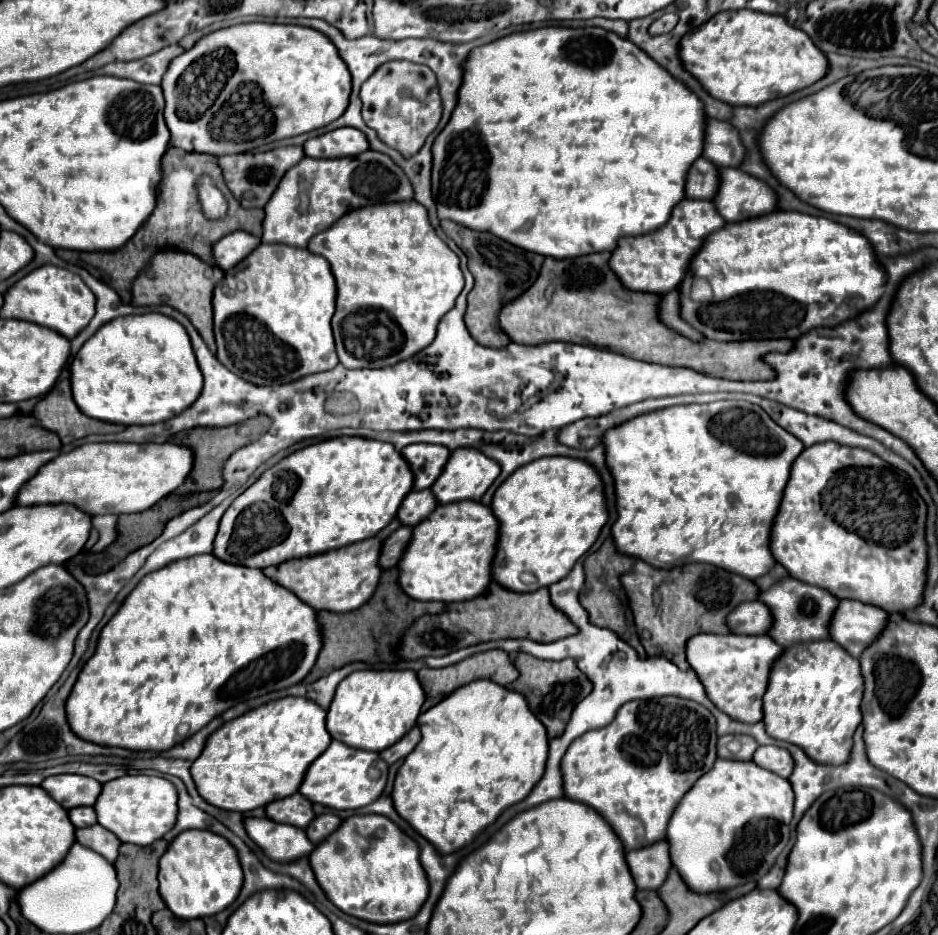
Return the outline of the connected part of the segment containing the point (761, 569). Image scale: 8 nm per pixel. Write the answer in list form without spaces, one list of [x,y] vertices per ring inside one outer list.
[[[715,401],[705,405],[677,405],[657,409],[621,425],[601,437],[607,469],[615,481],[617,521],[611,525],[615,547],[659,569],[687,563],[709,563],[757,579],[773,565],[769,531],[777,515],[783,489],[803,443],[781,429],[759,405],[747,401]]]

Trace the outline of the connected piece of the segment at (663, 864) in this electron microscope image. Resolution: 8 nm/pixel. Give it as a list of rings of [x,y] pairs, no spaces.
[[[659,841],[647,849],[637,849],[627,853],[627,863],[637,889],[659,889],[671,867],[669,843]]]

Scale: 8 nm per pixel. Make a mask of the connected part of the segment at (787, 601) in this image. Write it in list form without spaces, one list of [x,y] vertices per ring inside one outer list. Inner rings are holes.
[[[783,577],[781,581],[777,581],[767,591],[759,591],[757,599],[761,599],[771,609],[773,625],[767,631],[767,635],[771,635],[781,647],[789,647],[793,643],[803,643],[803,641],[829,639],[827,625],[831,621],[831,615],[833,615],[835,607],[839,605],[839,599],[835,595],[825,593],[823,589],[807,585],[799,579]]]

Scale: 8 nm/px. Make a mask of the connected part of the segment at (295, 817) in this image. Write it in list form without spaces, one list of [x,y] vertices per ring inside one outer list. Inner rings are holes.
[[[295,793],[291,797],[269,803],[265,807],[265,813],[267,813],[269,819],[273,819],[277,823],[295,825],[295,827],[301,827],[301,829],[305,829],[315,817],[311,801],[307,801],[301,793]]]

